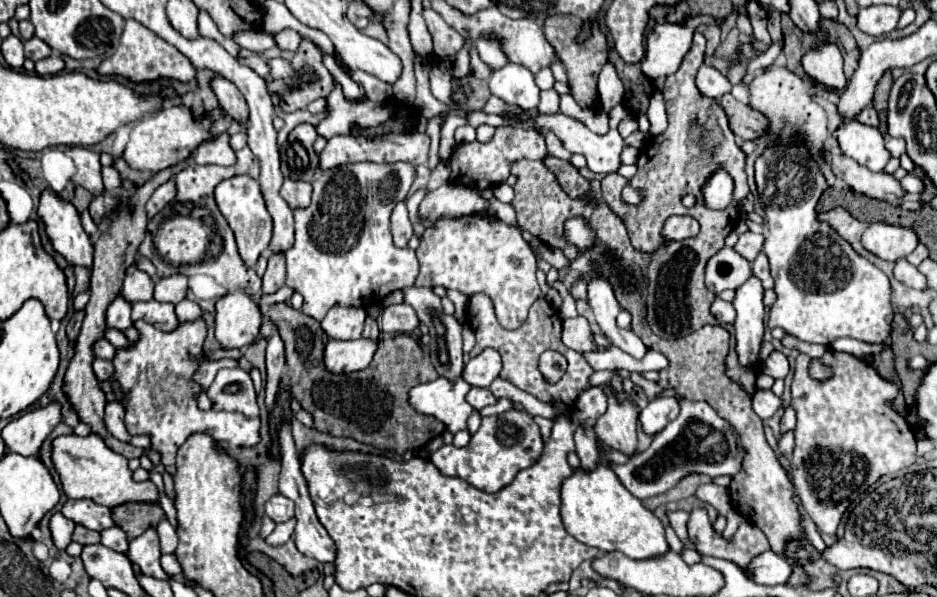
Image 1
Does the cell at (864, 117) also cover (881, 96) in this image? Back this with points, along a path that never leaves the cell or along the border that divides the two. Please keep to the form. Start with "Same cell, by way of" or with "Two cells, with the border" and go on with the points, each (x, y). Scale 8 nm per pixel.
Two cells, with the border (873, 105), (879, 115), (880, 126), (878, 128)

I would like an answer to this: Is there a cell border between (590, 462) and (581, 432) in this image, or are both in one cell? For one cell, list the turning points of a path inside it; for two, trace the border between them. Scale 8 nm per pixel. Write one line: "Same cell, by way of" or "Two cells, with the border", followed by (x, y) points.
Same cell, by way of (587, 445)

